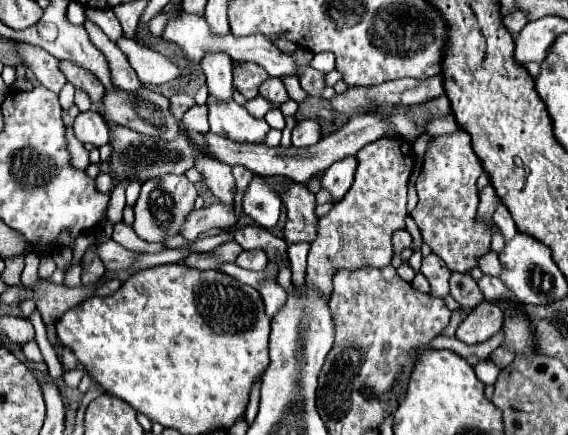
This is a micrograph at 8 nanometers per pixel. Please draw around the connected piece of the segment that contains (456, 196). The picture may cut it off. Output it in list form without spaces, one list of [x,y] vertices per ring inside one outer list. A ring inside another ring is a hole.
[[[457,131],[433,139],[423,161],[423,171],[417,179],[419,203],[411,211],[411,217],[415,219],[423,241],[453,273],[469,273],[477,267],[479,257],[491,251],[493,223],[477,219],[477,179],[481,173],[483,167],[471,147],[471,137],[465,131]]]

